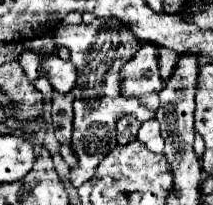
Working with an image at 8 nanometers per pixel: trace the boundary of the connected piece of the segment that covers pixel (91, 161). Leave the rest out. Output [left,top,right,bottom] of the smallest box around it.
[53,21,155,187]

